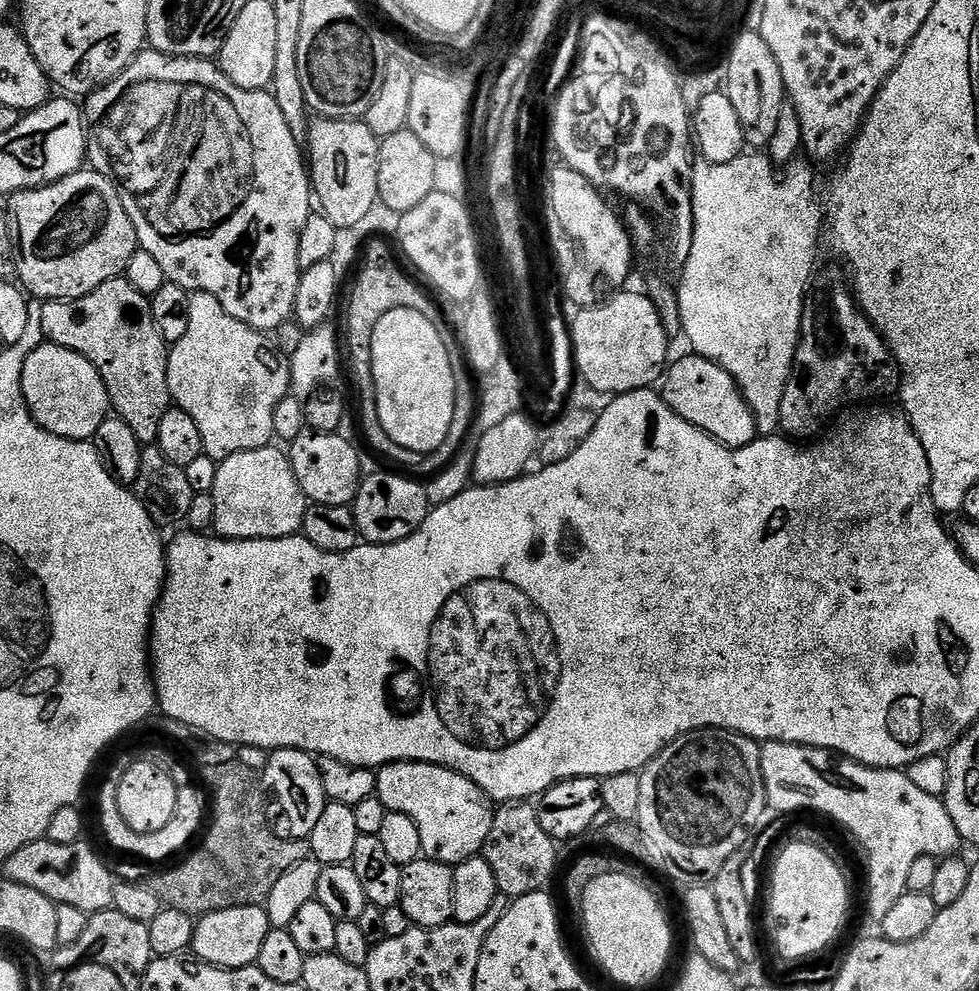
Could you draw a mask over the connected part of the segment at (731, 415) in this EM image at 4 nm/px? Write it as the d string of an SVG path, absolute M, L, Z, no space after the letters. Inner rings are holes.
M687 355L682 357L681 360L673 359L666 375L663 377L662 395L665 402L674 410L674 414L686 418L686 422L698 426L707 436L712 436L726 448L744 448L747 444L752 443L758 436L754 414L744 400L744 395L741 394L740 388L734 382L732 375L726 370L722 370L722 366L710 362L705 356Z

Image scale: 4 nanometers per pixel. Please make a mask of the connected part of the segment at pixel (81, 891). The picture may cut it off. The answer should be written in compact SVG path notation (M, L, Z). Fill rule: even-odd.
M46 838L35 840L30 842L30 846L22 846L22 850L6 858L2 865L2 876L10 882L30 886L30 890L38 890L38 894L50 898L55 905L74 906L89 914L112 908L114 877L88 842L55 844Z

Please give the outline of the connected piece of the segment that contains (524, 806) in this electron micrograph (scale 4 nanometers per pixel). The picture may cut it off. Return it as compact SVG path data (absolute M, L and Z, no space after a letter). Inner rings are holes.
M504 802L492 813L490 838L486 838L482 855L490 870L494 870L497 889L515 898L549 887L556 872L556 848L557 841L542 830L542 822L538 822L538 814L531 803Z

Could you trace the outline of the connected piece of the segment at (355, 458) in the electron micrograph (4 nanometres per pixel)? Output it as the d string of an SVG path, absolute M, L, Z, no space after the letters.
M305 430L301 436L290 441L290 459L294 478L298 478L298 486L302 486L305 496L312 504L325 504L326 506L348 506L355 501L356 491L360 488L360 460L361 453L356 453L356 448L348 440L343 440L342 435L335 432L322 433Z

